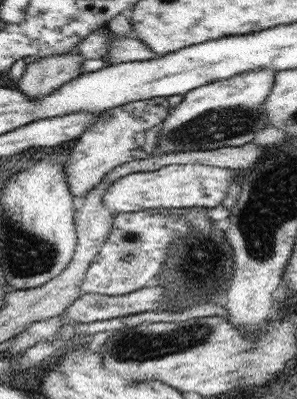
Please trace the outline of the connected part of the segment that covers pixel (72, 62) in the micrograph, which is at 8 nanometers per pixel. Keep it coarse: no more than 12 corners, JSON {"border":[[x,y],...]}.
{"border":[[74,51],[27,63],[18,89],[31,101],[82,73]]}

